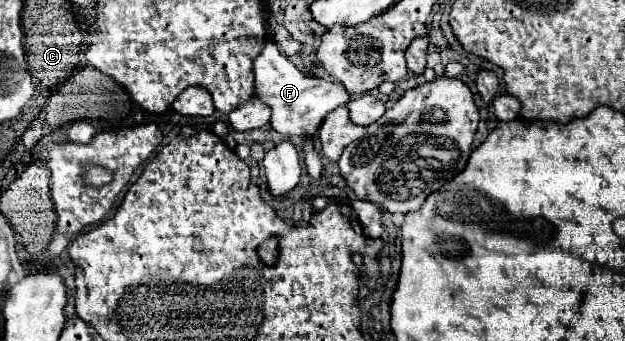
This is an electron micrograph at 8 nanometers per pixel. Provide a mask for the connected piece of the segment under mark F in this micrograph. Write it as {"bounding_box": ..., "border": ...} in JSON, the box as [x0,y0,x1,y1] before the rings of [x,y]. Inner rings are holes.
{"bounding_box":[254,38,352,134],"border":[[[272,38],[266,40],[262,52],[254,60],[254,84],[256,96],[272,108],[272,130],[280,134],[312,134],[314,130],[318,130],[322,118],[328,112],[332,112],[338,106],[346,106],[352,100],[342,84],[322,78],[310,78],[304,72],[300,72],[286,56],[278,52]]]}

